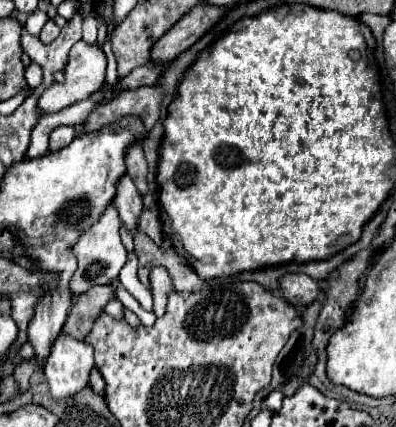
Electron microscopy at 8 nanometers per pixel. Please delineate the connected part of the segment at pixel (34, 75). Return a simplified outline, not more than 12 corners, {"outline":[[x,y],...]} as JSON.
{"outline":[[32,62],[25,69],[24,77],[31,88],[42,82],[42,69]]}

